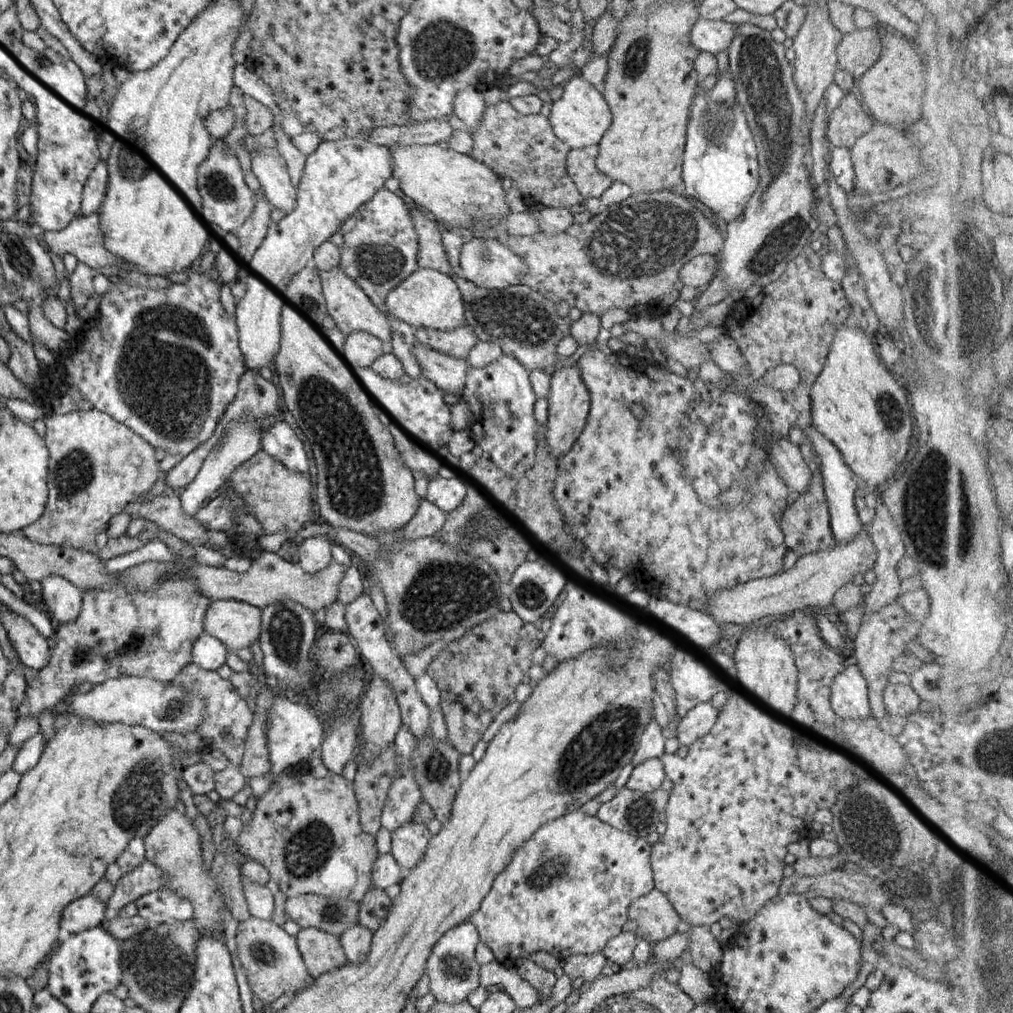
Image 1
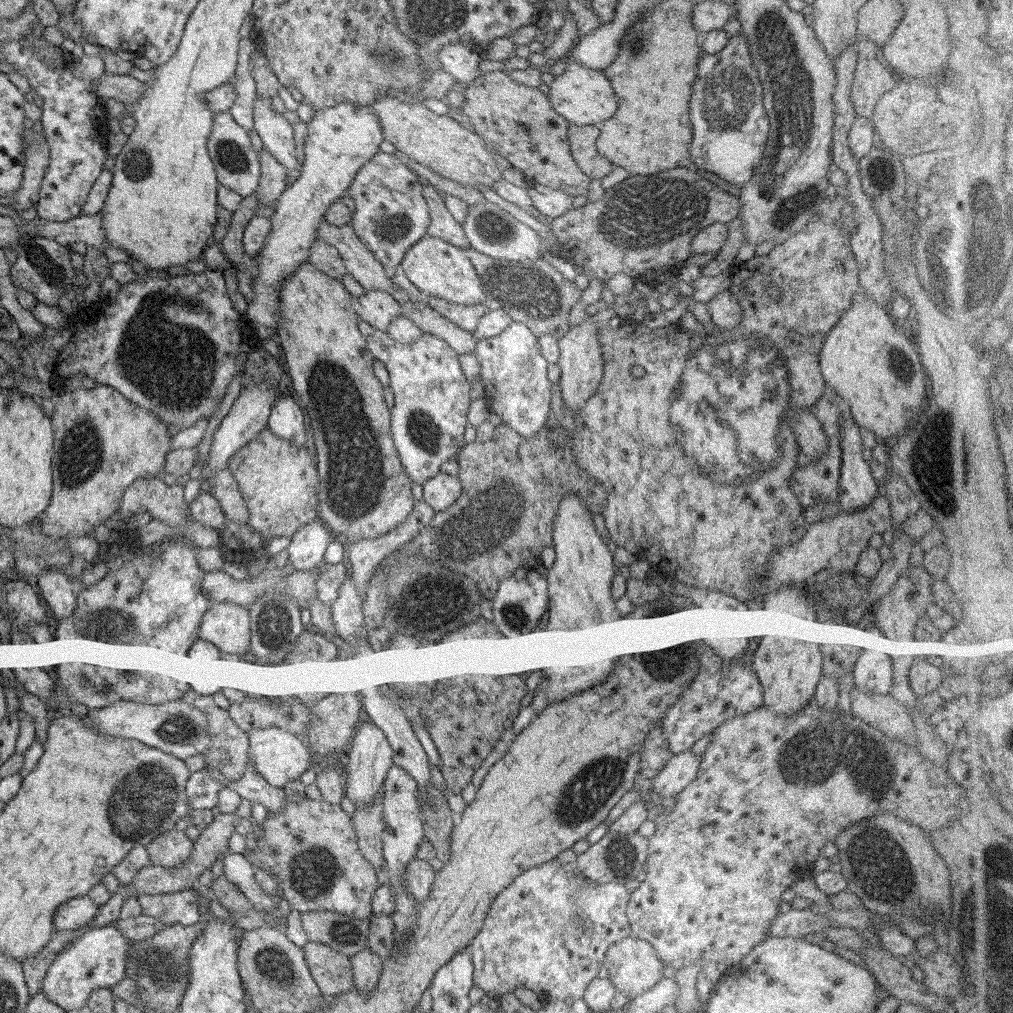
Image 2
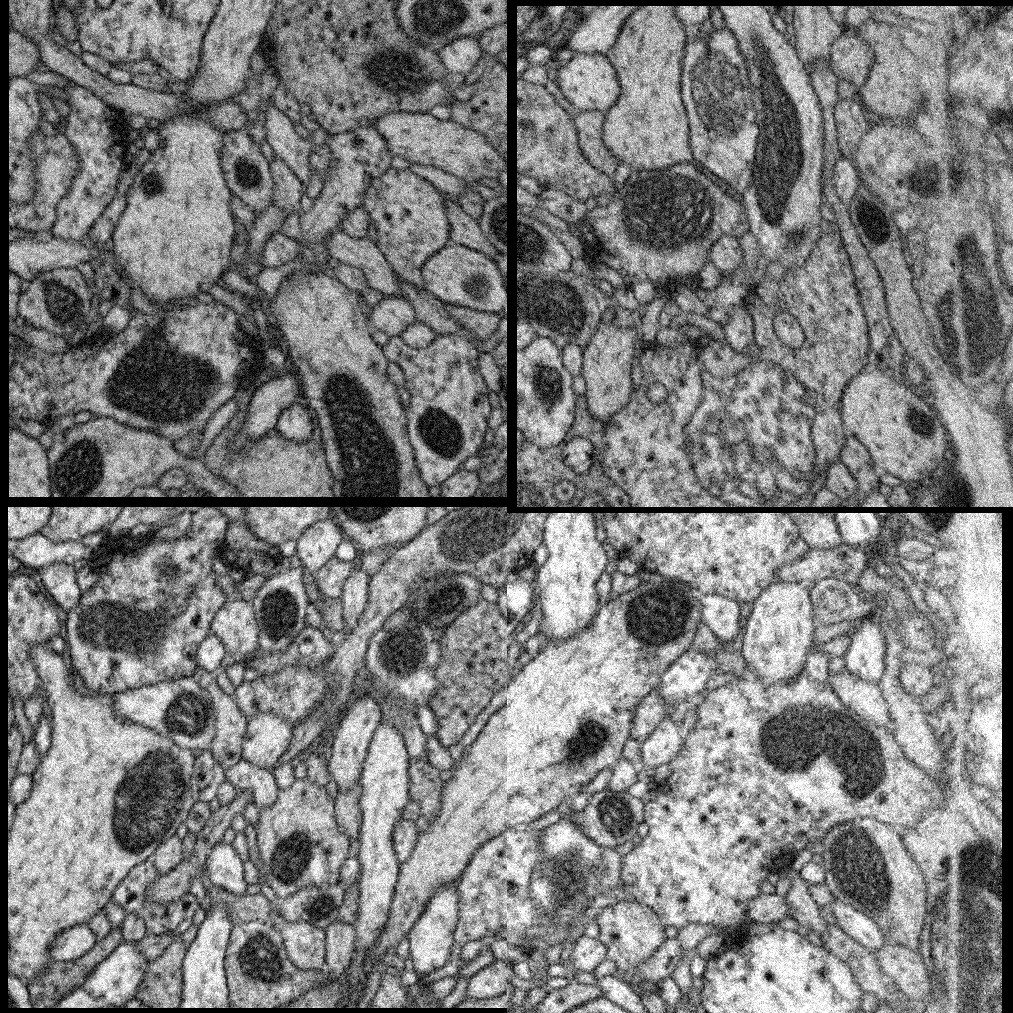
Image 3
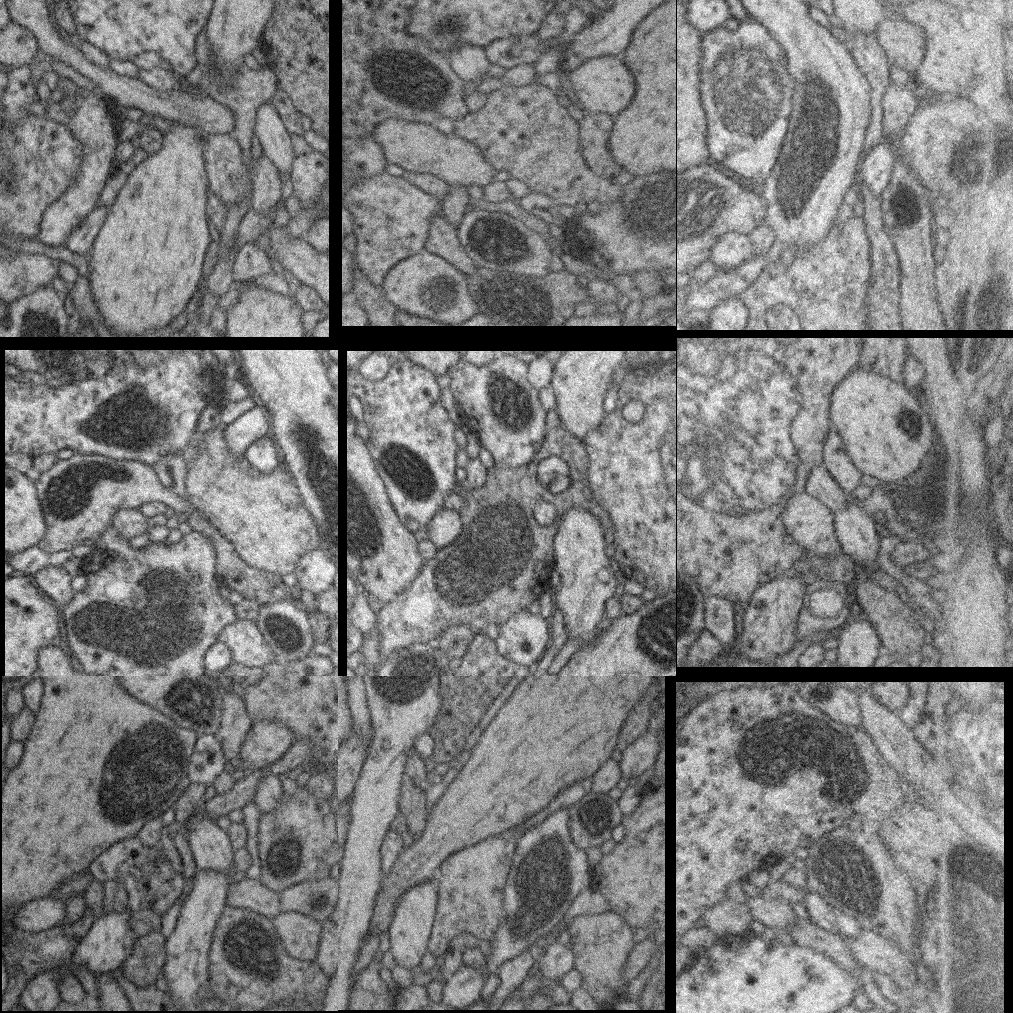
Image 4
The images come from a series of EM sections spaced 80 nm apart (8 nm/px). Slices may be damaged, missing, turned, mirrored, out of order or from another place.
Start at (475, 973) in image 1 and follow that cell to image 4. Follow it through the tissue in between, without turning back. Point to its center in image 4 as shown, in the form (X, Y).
(410, 931)

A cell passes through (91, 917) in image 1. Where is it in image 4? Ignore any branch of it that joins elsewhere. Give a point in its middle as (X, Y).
(43, 914)

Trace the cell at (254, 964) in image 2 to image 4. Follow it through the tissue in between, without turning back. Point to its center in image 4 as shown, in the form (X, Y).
(248, 968)

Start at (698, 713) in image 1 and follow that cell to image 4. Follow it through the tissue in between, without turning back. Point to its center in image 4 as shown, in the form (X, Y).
(642, 753)

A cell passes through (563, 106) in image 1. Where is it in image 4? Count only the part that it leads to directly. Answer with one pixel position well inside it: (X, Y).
(605, 83)

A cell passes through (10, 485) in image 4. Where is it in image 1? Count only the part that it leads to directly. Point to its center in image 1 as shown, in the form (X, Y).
(2, 467)

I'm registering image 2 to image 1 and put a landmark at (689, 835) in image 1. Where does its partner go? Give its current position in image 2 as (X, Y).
(669, 881)

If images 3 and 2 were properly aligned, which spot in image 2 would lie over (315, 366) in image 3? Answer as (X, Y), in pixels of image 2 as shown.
(305, 354)

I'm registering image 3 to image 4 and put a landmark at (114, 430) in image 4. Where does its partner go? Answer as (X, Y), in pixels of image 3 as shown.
(134, 393)

